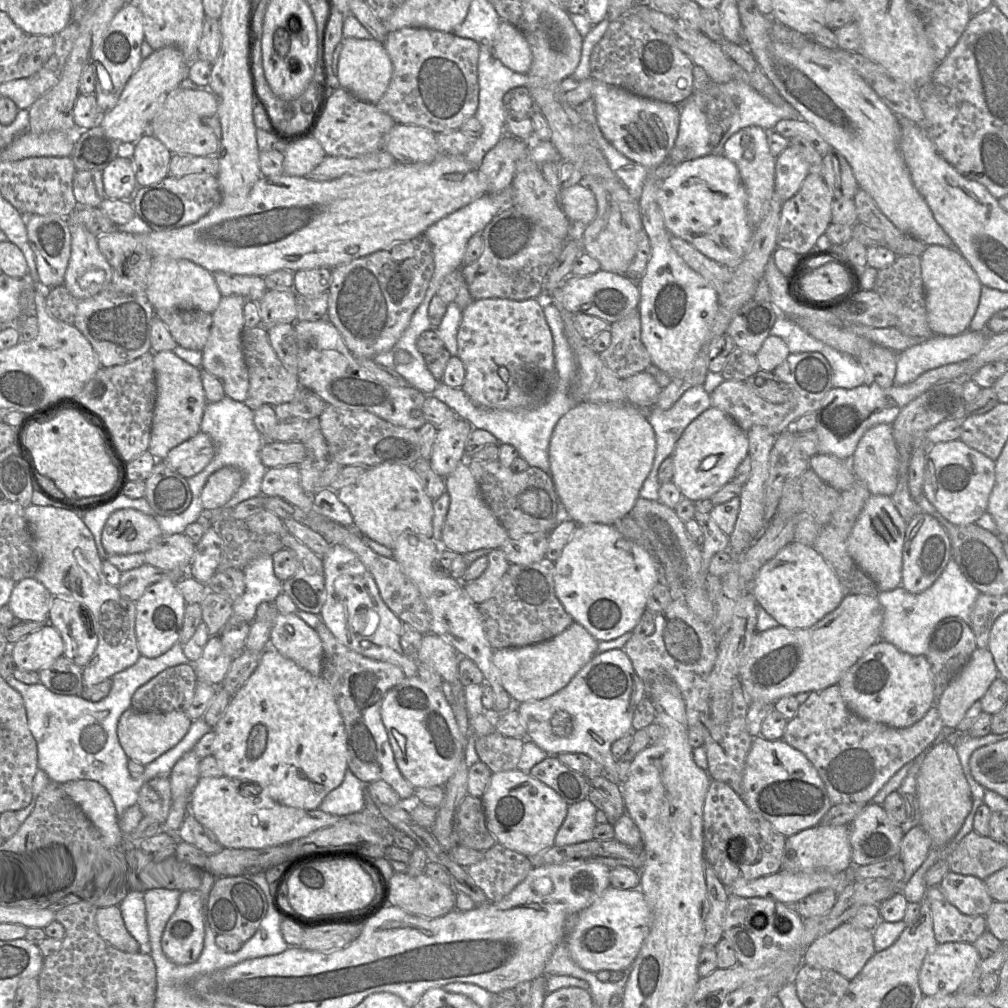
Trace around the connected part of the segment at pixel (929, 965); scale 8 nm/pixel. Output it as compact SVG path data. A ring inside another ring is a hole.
M938 944L924 958L919 971L919 985L923 995L945 996L956 993L981 960L973 944Z

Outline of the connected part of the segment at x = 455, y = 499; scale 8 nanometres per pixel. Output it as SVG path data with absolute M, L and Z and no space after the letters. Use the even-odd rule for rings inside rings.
M462 461L456 469L445 478L446 492L450 503L444 522L441 547L459 554L466 554L478 549L499 549L510 539L506 530L485 502L479 485L474 478L468 462Z

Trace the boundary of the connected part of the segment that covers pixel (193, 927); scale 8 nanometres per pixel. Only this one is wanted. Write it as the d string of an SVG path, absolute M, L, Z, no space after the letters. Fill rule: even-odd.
M178 888L176 909L161 936L163 953L176 965L188 965L200 957L203 942L202 897L194 888Z

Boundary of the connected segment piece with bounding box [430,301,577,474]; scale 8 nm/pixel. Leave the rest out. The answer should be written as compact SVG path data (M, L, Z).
M549 301L543 302L543 311L553 338L553 353L557 371L556 388L548 401L529 410L501 410L474 404L462 388L452 388L442 381L430 394L451 408L456 415L469 422L474 429L483 429L493 434L499 444L510 444L530 467L538 467L550 474L548 447L558 420L577 403L570 395L570 384L575 376L576 362L573 351L564 333L564 325L558 309Z

